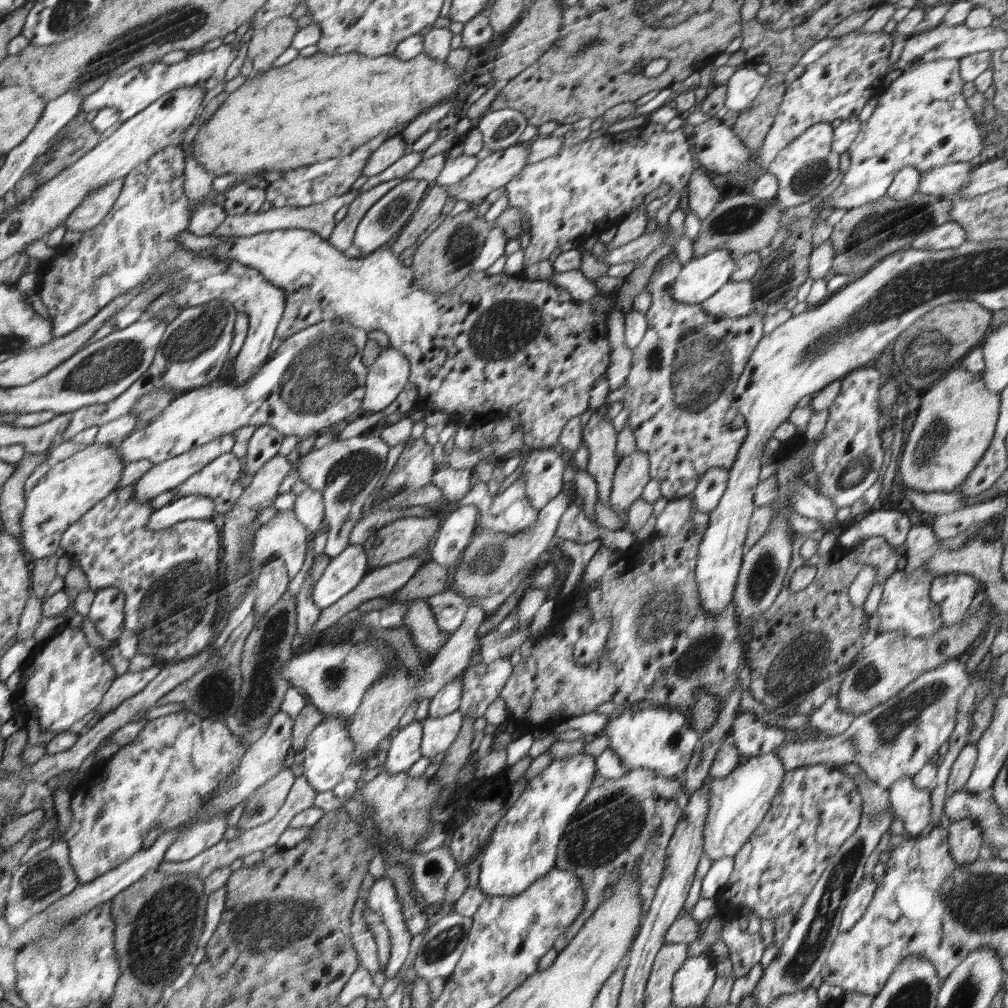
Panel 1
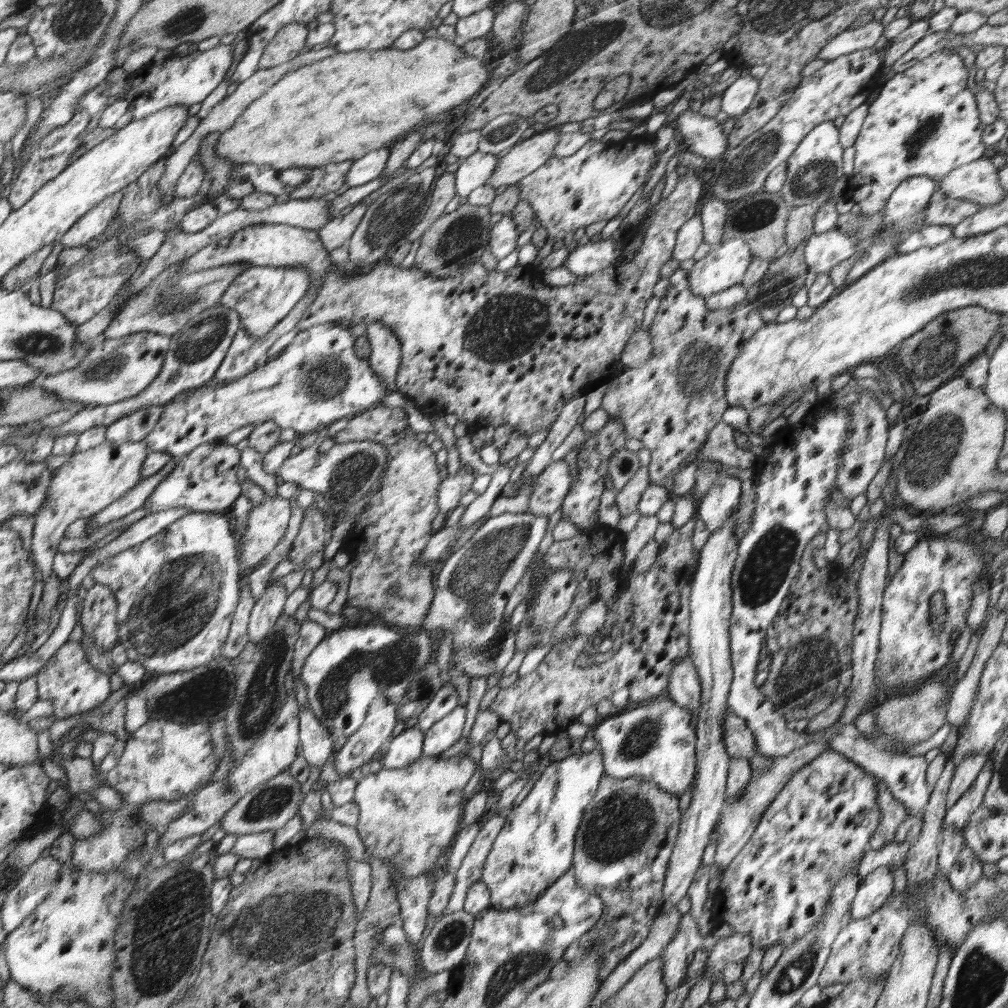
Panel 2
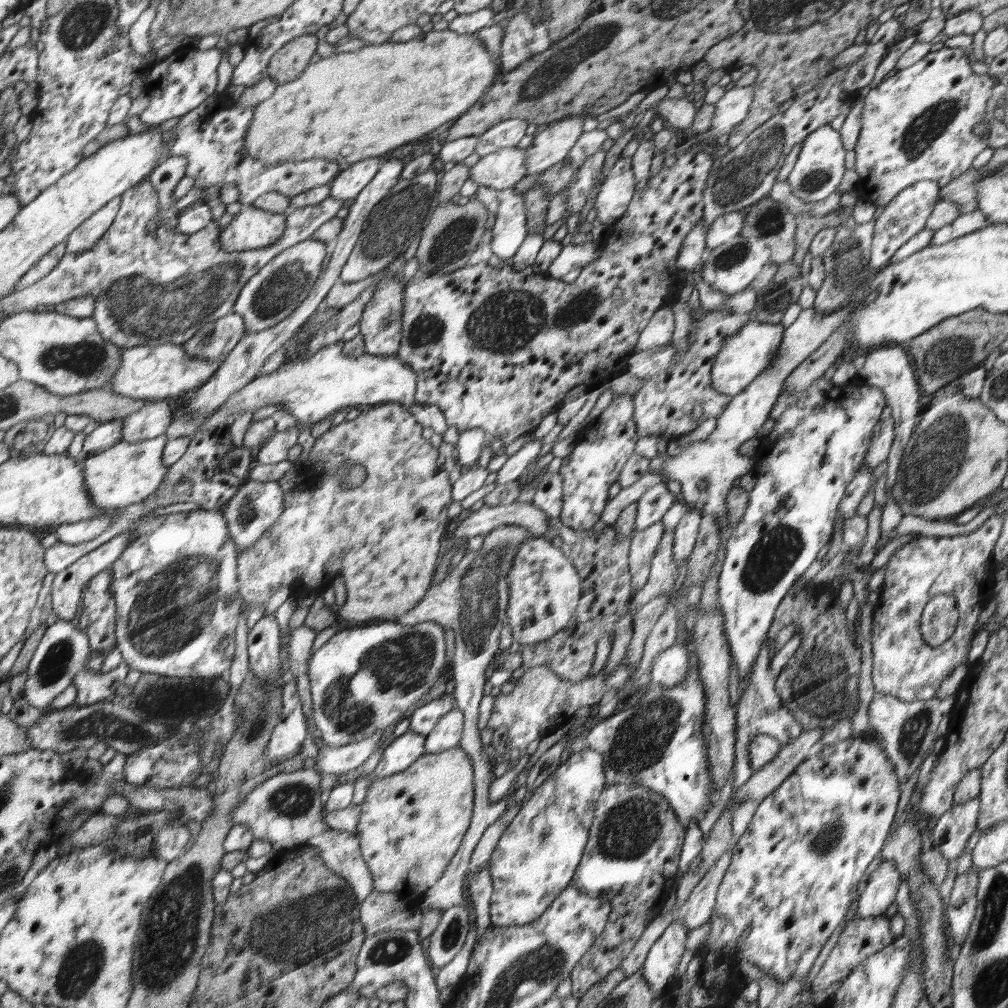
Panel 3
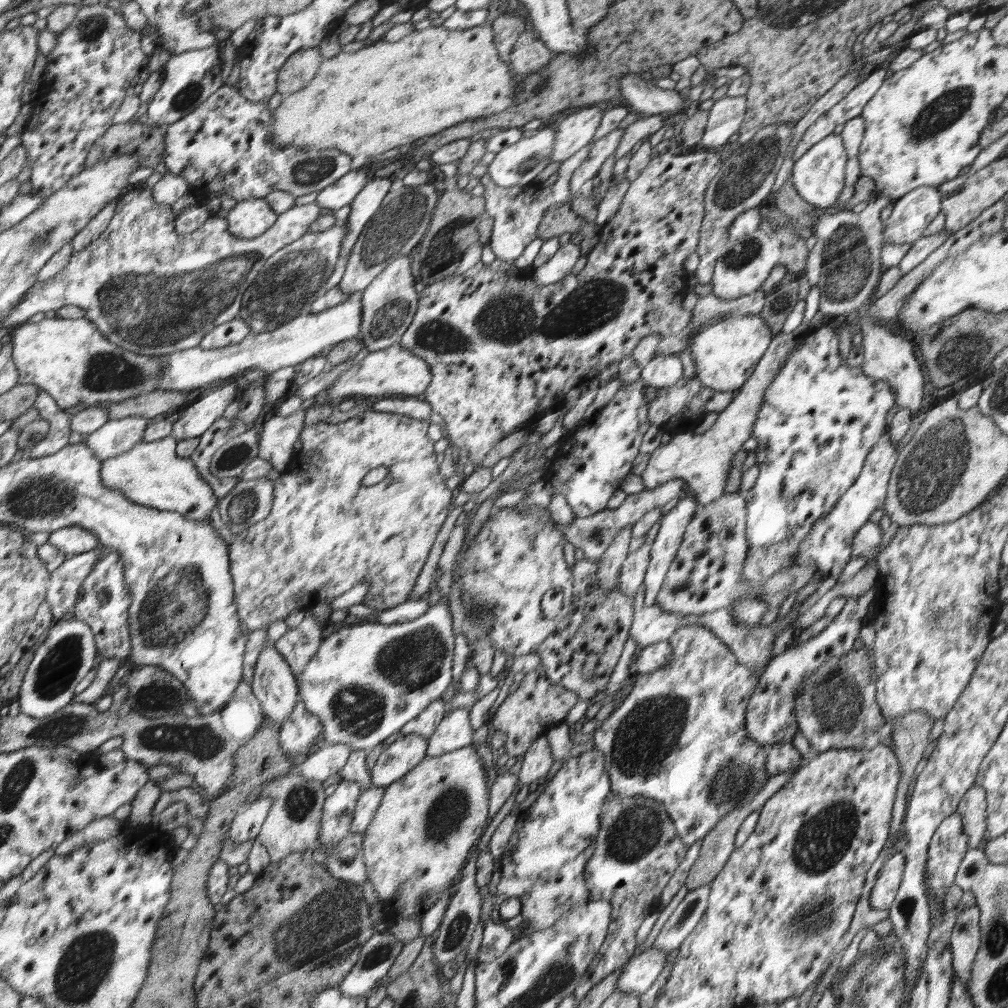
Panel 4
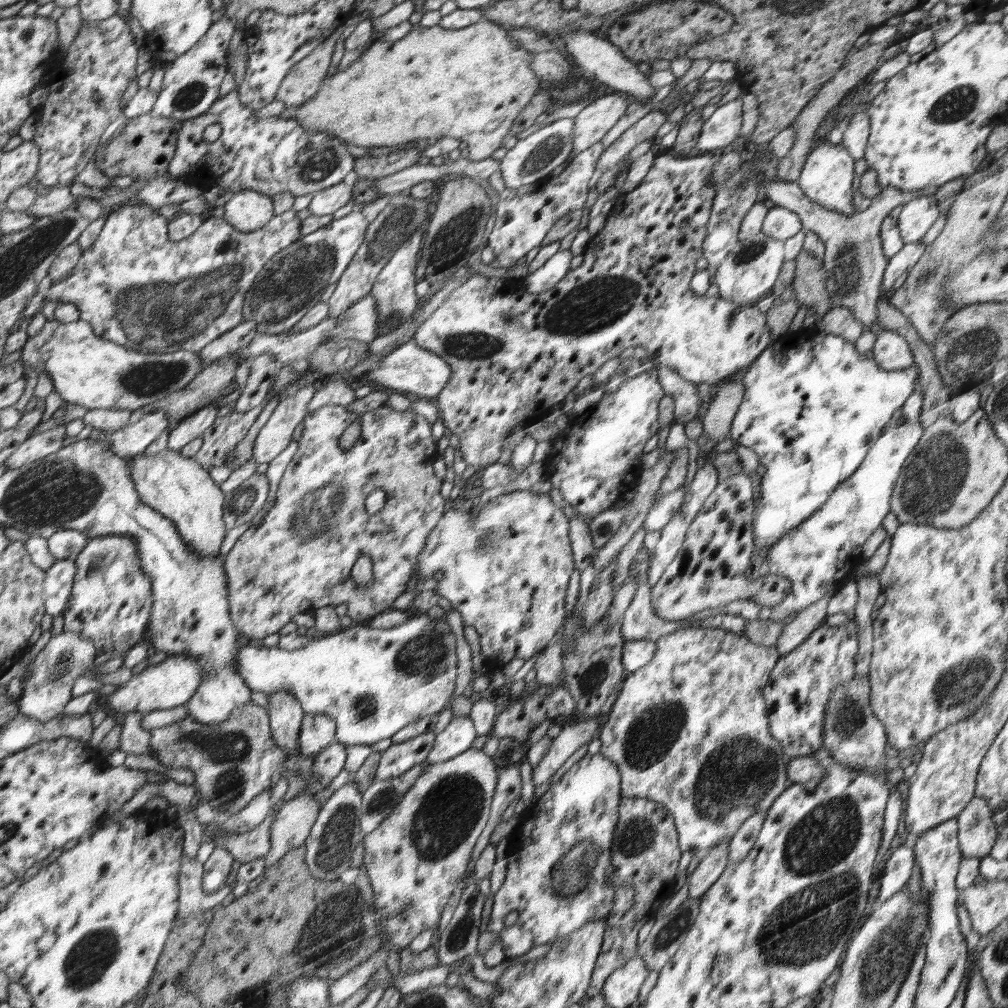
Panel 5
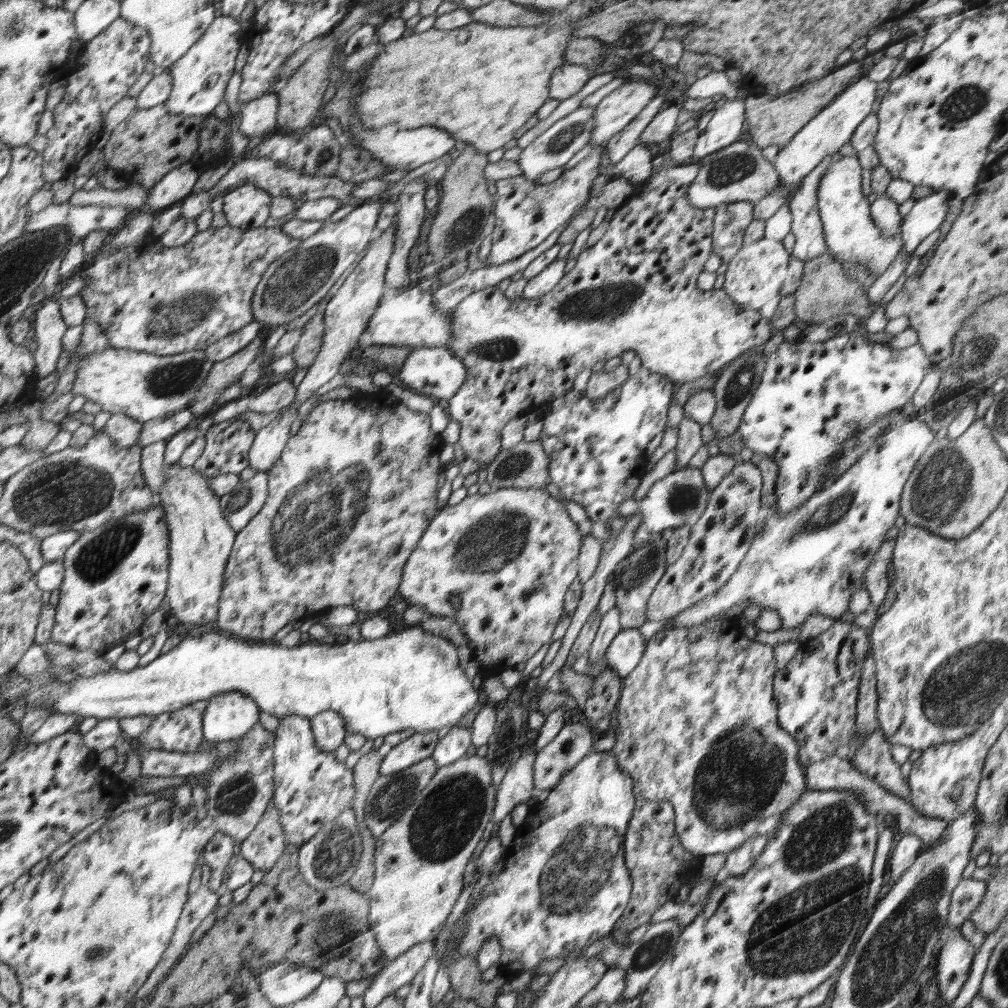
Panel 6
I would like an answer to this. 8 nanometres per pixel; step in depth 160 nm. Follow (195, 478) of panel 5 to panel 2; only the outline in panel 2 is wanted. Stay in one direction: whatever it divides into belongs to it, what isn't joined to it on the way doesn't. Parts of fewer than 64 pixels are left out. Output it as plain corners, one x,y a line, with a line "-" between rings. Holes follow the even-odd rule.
105,440
90,450
76,452
72,460
59,468
59,473
54,478
53,489
49,492
48,505
36,516
33,554
37,568
43,574
44,584
50,577
54,577
55,560
60,553
60,542
64,540
67,530
77,520
90,519
134,486
140,485
143,481
140,479
141,464
148,453
148,443
143,440
121,445

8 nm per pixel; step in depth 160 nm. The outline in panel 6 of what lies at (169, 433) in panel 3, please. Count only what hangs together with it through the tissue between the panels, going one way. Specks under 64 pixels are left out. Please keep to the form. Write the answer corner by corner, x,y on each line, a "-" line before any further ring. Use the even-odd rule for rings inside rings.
424,346
414,347
414,350
406,356
403,365
398,372
400,382
418,394
434,398
437,402
445,404
452,399
458,388
466,380
466,367
454,352
447,348
424,348

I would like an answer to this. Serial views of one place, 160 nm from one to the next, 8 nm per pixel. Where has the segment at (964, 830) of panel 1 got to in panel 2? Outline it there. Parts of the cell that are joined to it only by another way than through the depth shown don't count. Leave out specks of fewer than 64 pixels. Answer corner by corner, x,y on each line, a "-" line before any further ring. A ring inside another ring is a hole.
965,844
949,872
948,881
954,891
966,892
968,888
974,886
983,876
983,864
972,854
972,850

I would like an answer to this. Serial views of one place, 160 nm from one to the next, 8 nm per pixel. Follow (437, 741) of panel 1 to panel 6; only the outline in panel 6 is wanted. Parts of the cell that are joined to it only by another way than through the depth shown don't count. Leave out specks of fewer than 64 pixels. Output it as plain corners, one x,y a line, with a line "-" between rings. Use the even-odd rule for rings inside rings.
454,727
436,743
431,757
439,767
443,767
466,755
466,750
470,744
471,729

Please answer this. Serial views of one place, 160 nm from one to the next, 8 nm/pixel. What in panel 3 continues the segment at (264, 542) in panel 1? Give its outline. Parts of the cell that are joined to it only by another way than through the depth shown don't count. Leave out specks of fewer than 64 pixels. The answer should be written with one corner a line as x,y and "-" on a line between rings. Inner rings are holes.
245,480
238,492
220,509
229,523
229,534
241,550
256,544
285,510
285,492
277,481

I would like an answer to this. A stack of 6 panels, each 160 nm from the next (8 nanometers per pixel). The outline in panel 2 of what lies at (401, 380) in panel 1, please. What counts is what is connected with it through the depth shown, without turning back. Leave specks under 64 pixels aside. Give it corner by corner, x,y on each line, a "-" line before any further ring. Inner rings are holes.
381,320
367,325
366,338
370,344
370,364
378,376
382,376
390,392
397,391
396,375
401,369
401,340

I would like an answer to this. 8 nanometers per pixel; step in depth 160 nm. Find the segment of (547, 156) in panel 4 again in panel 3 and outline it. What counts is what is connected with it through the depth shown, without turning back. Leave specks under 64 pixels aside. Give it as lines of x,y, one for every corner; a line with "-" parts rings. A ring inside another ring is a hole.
517,146
500,149
480,157
469,170
469,178
476,184
496,190
514,187
527,175
525,152

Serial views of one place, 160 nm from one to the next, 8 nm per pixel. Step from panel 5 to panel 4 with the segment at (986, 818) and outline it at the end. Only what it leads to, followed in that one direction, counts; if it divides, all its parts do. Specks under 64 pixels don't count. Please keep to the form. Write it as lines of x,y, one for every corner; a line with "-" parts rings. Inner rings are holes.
974,784
965,794
963,800
957,806
957,813
962,816
964,834
968,838
968,848
978,849
982,844
984,832
986,832
986,793
983,788

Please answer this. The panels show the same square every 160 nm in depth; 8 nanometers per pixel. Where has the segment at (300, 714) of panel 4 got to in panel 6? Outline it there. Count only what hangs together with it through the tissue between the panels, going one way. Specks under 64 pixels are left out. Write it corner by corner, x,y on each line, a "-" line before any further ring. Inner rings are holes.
332,709
309,718
312,722
312,731
316,739
316,746
322,751
333,751
345,739
347,731
342,715

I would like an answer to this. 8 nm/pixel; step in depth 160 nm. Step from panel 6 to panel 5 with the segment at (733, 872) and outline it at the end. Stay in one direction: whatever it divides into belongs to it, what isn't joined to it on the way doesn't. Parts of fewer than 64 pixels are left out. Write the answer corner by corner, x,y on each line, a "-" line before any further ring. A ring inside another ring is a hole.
762,812
752,814
746,822
738,828
734,837
729,842
729,864
740,864
756,846
756,838
762,830
765,816

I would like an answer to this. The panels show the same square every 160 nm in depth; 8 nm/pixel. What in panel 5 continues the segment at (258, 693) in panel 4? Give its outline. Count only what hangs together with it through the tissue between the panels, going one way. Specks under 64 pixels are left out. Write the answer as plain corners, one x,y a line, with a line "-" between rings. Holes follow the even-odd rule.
286,691
270,695
267,715
271,735
278,746
288,751
287,759
302,755
299,754
297,736
305,712
296,697

